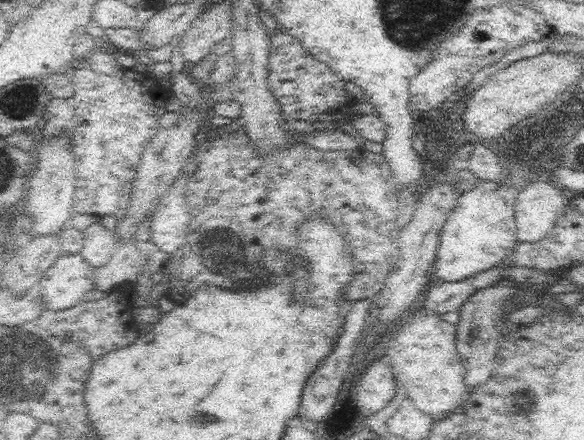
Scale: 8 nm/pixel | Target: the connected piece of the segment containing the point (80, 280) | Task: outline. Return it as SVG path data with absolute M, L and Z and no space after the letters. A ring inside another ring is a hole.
M60 256L42 278L42 298L50 310L64 310L78 304L94 292L94 268L80 256Z

